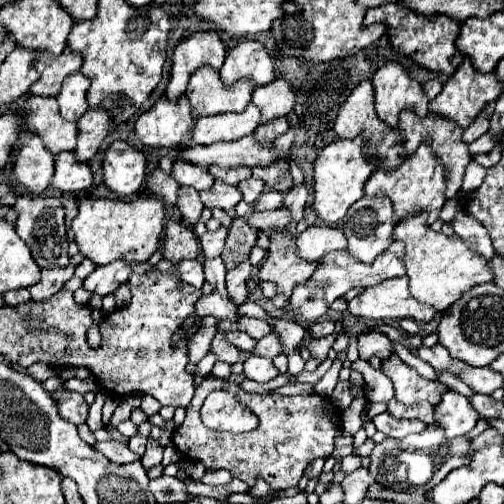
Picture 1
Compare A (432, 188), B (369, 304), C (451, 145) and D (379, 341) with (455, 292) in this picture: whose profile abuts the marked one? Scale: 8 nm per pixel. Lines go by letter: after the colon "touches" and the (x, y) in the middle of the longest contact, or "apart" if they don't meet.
A: touches (417, 214)
B: touches (416, 298)
C: apart
D: apart

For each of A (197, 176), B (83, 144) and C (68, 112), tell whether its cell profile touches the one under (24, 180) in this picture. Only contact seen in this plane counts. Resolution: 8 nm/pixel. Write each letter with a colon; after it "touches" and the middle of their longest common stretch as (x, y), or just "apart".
A: apart
B: apart
C: apart

